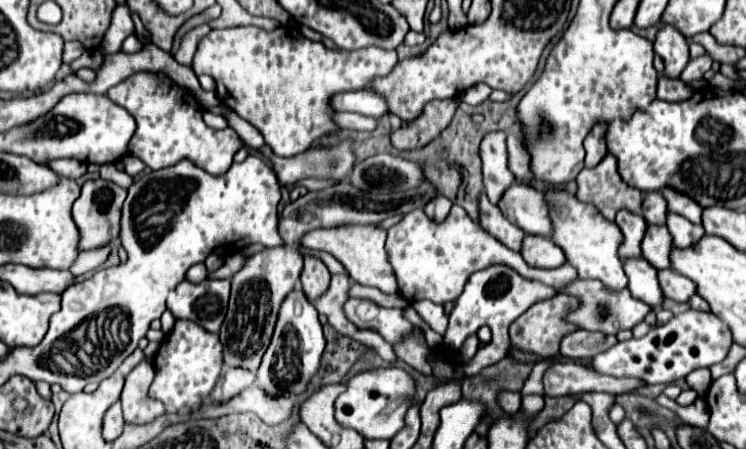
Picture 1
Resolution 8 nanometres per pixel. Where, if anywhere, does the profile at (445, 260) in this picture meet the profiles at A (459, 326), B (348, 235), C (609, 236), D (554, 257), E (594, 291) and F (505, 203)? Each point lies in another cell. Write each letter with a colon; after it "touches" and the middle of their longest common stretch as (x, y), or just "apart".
A: touches (512, 269)
B: touches (390, 262)
C: touches (573, 267)
D: touches (539, 267)
E: touches (566, 284)
F: apart

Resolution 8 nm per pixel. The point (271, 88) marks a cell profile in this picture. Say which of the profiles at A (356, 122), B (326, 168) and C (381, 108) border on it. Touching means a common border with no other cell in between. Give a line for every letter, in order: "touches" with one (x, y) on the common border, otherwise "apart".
A: touches (335, 121)
B: touches (285, 157)
C: touches (343, 92)

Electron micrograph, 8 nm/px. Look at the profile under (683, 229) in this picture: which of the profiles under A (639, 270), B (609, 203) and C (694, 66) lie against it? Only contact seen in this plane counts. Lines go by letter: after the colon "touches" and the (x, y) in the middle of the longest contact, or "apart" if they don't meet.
A: apart
B: apart
C: apart

